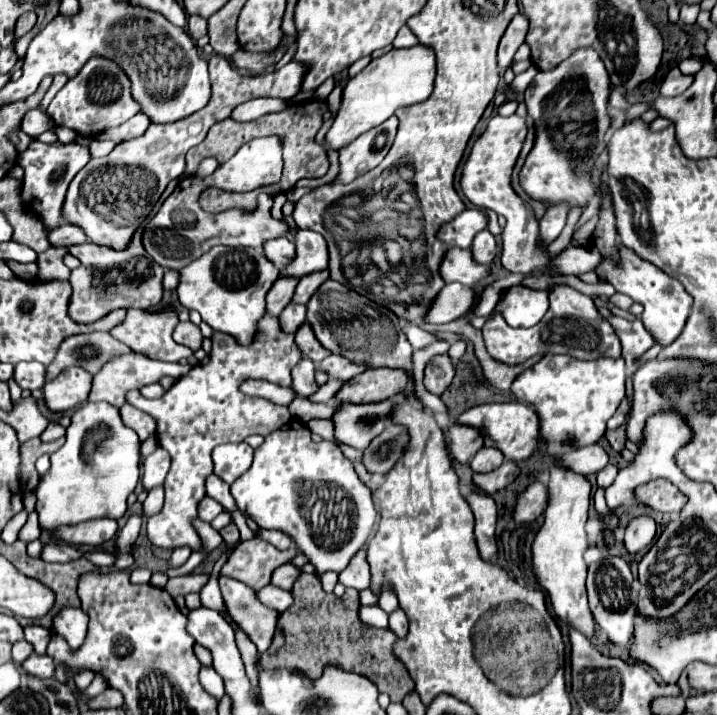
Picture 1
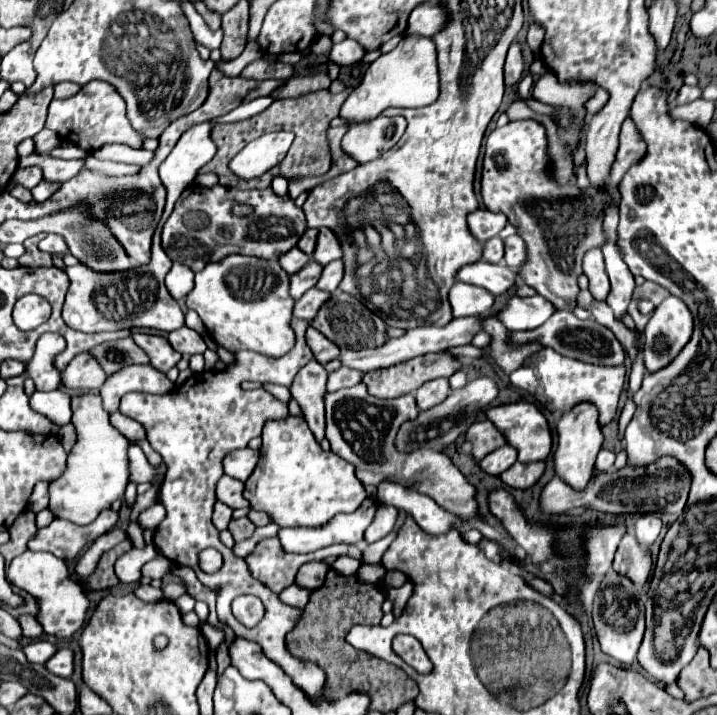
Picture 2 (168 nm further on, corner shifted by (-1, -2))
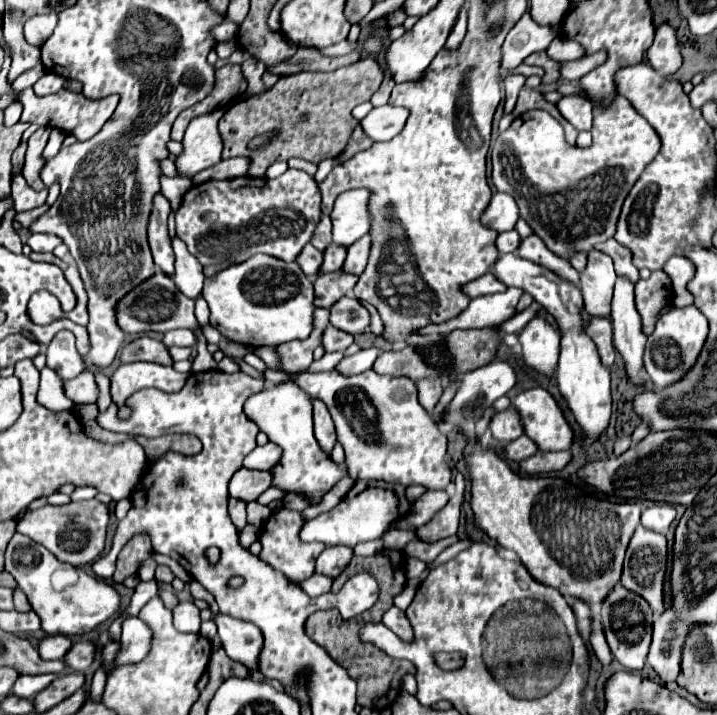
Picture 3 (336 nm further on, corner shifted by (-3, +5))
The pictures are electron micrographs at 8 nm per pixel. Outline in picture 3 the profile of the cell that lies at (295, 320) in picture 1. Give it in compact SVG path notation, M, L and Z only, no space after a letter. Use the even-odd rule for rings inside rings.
M341 270L331 272L327 276L317 276L317 280L313 282L315 286L313 304L317 308L329 308L331 304L335 304L335 300L351 292L351 288L355 286L355 280L357 276L345 276Z

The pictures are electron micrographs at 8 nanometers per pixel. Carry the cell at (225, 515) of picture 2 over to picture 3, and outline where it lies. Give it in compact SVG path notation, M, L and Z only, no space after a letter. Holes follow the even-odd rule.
M229 498L229 516L231 516L231 522L237 526L237 530L243 530L247 526L247 522L245 522L245 502Z

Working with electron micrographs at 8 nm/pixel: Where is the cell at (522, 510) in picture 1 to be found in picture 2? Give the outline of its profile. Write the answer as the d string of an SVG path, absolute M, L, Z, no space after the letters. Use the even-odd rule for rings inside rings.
M661 457L657 463L643 467L623 467L611 473L595 475L583 491L573 491L561 477L553 477L541 493L541 509L547 513L563 513L575 507L599 509L603 513L673 513L681 515L687 503L691 479L689 471L681 469L677 459Z

